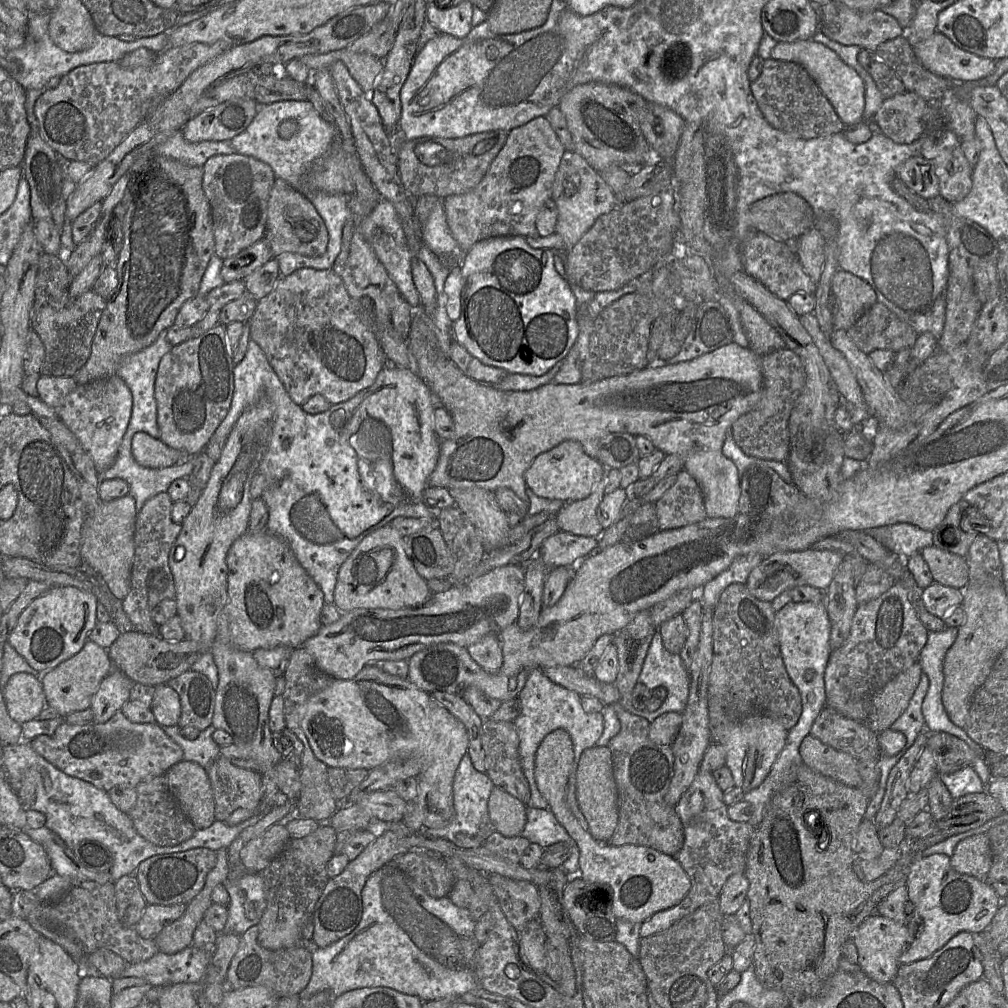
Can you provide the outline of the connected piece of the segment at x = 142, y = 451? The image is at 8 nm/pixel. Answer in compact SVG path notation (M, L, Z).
M145 432L133 436L132 453L137 463L147 468L166 468L180 463L183 456L192 456L169 447Z

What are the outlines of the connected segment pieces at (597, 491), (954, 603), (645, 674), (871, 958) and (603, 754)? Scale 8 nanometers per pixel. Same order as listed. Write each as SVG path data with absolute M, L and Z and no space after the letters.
M604 467L603 478L596 484L591 494L581 500L568 502L557 514L556 520L559 530L569 532L577 536L600 537L602 527L597 509L604 495L607 484L608 467Z
M934 582L923 590L922 600L926 610L944 618L953 608L962 605L963 590Z
M656 631L649 646L639 681L653 690L666 683L684 681L688 670L678 654L670 653L663 645L661 634Z
M876 913L867 917L852 936L858 951L858 964L863 972L878 983L892 983L899 966L899 957L915 938L914 929L910 932L899 924Z
M594 746L582 753L577 769L577 798L589 824L590 834L600 842L608 842L619 823L618 790L614 779L612 753L608 746Z

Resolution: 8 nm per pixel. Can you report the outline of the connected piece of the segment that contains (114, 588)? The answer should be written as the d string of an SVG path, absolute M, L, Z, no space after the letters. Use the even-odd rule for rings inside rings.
M129 494L109 501L99 501L94 512L85 519L81 530L83 561L103 577L110 591L119 599L125 598L130 590L137 513L136 501Z

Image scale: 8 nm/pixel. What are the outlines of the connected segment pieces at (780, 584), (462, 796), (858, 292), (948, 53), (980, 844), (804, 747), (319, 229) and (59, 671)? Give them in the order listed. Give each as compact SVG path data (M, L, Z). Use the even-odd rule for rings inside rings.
M808 549L799 552L779 552L764 557L749 574L745 587L759 600L771 602L786 590L808 585L826 591L844 559L837 551Z
M465 754L454 775L452 792L455 815L453 820L443 828L423 828L422 832L434 839L446 839L464 849L474 849L482 846L485 839L481 837L481 824L490 822L488 816L488 799L494 784L486 773L477 771L469 754Z
M841 269L832 278L831 290L839 299L835 329L848 331L878 301L876 292L866 281Z
M935 31L913 47L914 54L928 71L955 83L974 82L987 77L996 61L967 52L947 36Z
M986 833L961 840L950 857L950 864L960 874L985 881L992 864L992 852Z
M812 734L807 735L800 745L803 763L844 785L860 789L862 782L858 760L849 753L839 751Z
M276 178L269 195L264 238L270 245L273 258L286 252L319 257L327 250L329 235L323 219L309 199L285 180Z
M87 639L79 652L40 676L47 705L54 708L62 717L89 708L92 696L104 677L111 671L112 665L108 651Z

